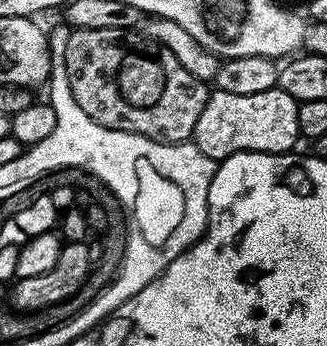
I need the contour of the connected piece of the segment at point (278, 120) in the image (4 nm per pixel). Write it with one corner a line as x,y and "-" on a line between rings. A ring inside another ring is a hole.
278,88
256,92
255,95
235,95
217,89
210,92
203,107
203,115
199,115
199,123
195,123
192,144
197,145
199,151
203,151
203,155
207,155
215,163
220,163
236,153
288,153
301,137
298,104
298,101
291,99
291,95
287,95
287,91

